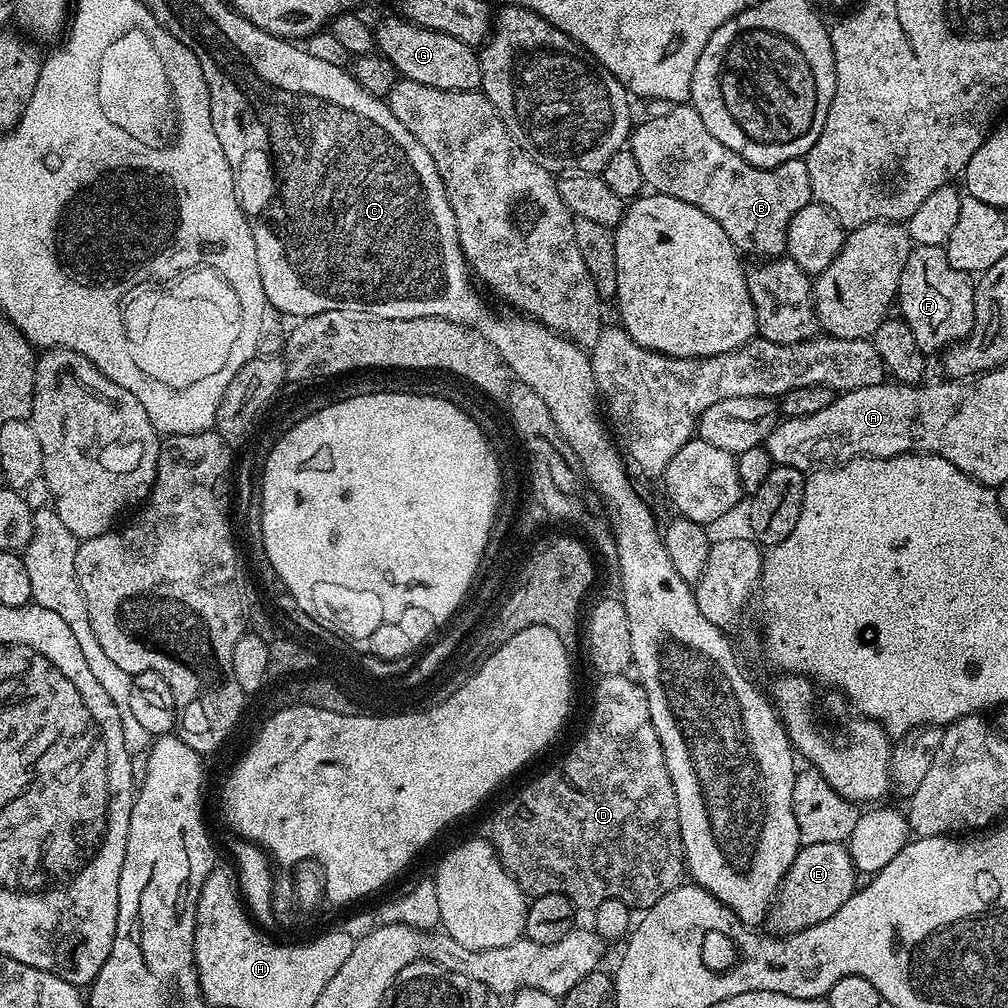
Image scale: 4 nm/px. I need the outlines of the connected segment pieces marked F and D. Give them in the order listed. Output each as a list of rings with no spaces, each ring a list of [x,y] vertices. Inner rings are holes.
[[[915,245],[908,256],[906,266],[902,270],[900,285],[896,291],[898,297],[898,312],[906,326],[910,326],[910,334],[914,334],[914,342],[918,342],[920,351],[925,354],[943,353],[949,346],[961,341],[970,335],[976,321],[976,307],[974,294],[976,293],[969,273],[954,270],[948,261],[948,253],[941,246]]]
[[[623,674],[606,676],[599,681],[596,697],[592,700],[592,713],[588,716],[588,725],[580,736],[580,741],[557,762],[548,768],[537,780],[532,780],[513,800],[508,800],[496,812],[492,820],[492,836],[490,843],[495,846],[498,858],[507,872],[518,882],[518,886],[529,897],[546,894],[562,894],[573,908],[577,910],[594,910],[602,902],[617,900],[627,904],[629,909],[647,910],[658,902],[658,898],[666,898],[670,890],[685,883],[684,847],[682,834],[678,826],[678,798],[674,798],[674,786],[670,782],[670,770],[666,770],[666,758],[662,754],[662,742],[658,742],[658,734],[654,730],[654,722],[650,718],[650,702],[646,690],[639,684],[630,682]]]

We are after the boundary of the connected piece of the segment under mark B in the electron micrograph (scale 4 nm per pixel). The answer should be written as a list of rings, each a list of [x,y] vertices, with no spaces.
[[[688,102],[675,105],[670,114],[648,116],[641,124],[639,121],[630,133],[630,147],[642,169],[645,185],[653,193],[690,202],[690,206],[698,206],[702,214],[710,214],[710,218],[726,230],[726,238],[730,238],[732,245],[744,254],[749,252],[752,256],[764,256],[760,258],[783,257],[788,251],[790,218],[794,218],[794,214],[812,200],[810,170],[806,170],[803,158],[787,160],[776,168],[755,168],[734,154],[730,146],[722,146],[722,142],[706,130],[706,122],[702,122],[698,110]]]

